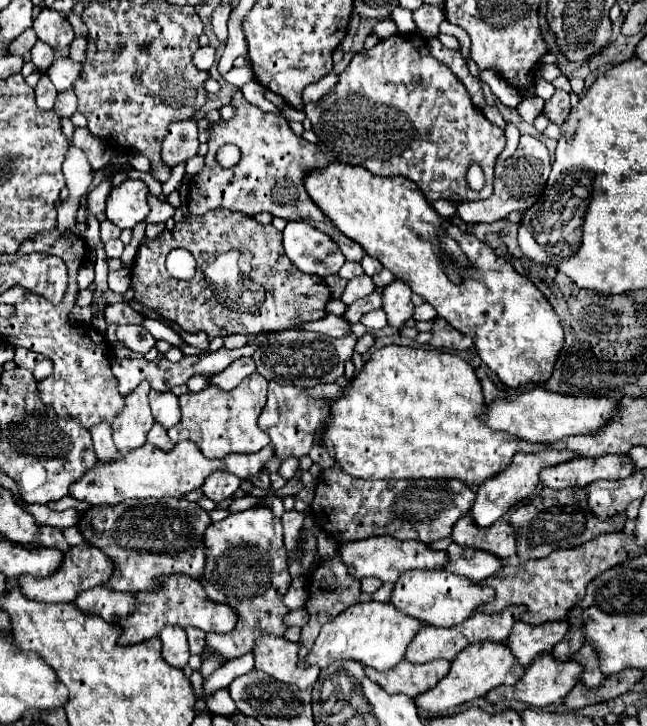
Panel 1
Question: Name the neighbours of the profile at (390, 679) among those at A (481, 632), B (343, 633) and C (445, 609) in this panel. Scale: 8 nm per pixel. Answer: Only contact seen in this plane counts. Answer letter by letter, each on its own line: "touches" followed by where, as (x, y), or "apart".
A: touches (428, 661)
B: touches (383, 670)
C: apart

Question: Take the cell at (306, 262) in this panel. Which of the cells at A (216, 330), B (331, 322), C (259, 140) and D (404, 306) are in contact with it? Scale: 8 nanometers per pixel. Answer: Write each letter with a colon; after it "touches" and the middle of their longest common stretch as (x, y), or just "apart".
A: touches (295, 264)
B: apart
C: touches (322, 232)
D: apart

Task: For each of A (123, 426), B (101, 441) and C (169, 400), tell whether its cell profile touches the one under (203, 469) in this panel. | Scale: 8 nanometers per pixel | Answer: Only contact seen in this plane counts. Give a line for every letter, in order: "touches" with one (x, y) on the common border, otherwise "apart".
A: touches (132, 449)
B: touches (109, 460)
C: apart

